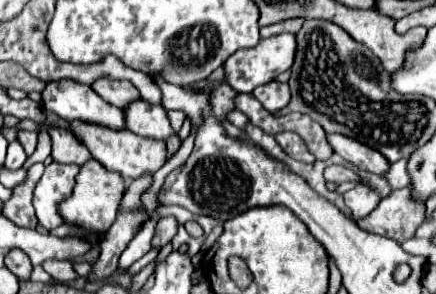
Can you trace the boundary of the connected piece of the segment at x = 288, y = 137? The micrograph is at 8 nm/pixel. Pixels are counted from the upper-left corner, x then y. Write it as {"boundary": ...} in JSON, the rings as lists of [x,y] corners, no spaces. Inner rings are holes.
{"boundary":[[[282,131],[282,133],[276,133],[274,137],[276,137],[278,145],[280,145],[292,159],[304,161],[304,163],[314,163],[314,157],[312,157],[312,153],[308,153],[308,149],[306,149],[306,145],[304,145],[304,141],[302,141],[300,135],[296,135],[296,133],[292,133],[292,131]]]}

